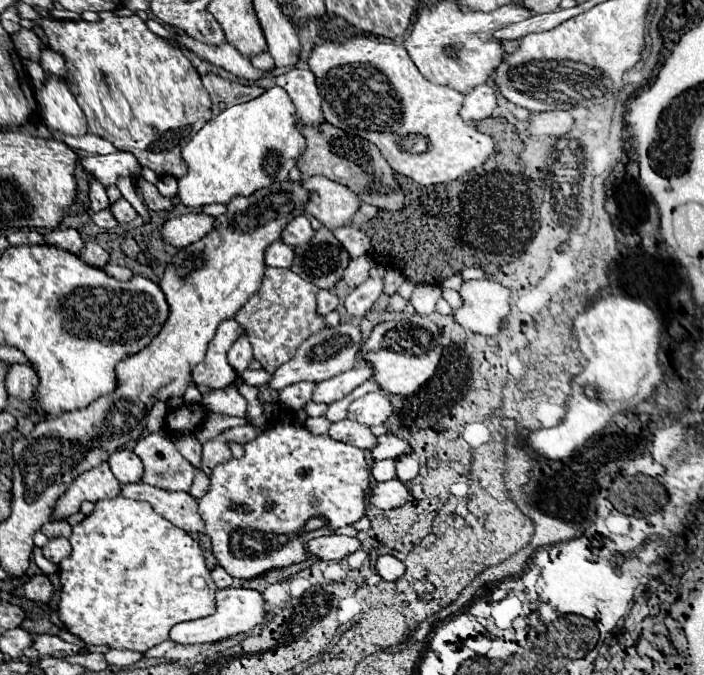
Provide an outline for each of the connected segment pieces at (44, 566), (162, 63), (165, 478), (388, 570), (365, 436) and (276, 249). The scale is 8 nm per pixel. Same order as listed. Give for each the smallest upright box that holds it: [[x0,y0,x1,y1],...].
[[34,548,58,574],[36,10,212,178],[134,430,194,492],[376,554,404,582],[330,418,376,450],[266,242,294,268]]

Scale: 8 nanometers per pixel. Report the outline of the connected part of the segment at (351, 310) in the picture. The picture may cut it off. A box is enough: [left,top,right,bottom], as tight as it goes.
[344,282,384,316]

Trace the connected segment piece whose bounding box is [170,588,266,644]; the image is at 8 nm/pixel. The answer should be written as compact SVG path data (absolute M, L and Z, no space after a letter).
M224 588L216 592L216 612L198 618L192 622L180 622L170 630L170 638L178 644L202 644L202 642L218 642L230 636L236 636L240 632L248 632L254 626L262 624L266 620L266 600L258 590L248 588Z

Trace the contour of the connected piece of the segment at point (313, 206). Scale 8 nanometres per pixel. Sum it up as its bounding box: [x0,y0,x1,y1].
[302,176,362,230]

